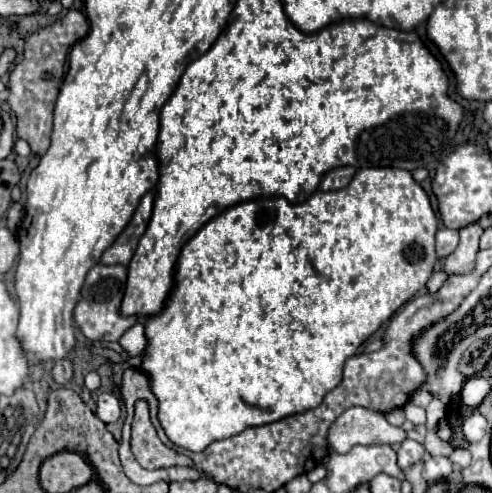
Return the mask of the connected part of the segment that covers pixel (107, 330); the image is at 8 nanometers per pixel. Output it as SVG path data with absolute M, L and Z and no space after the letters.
M97 263L85 279L83 297L75 307L75 323L81 327L87 339L93 341L119 341L119 337L137 323L137 317L121 315L121 299L125 293L127 267L125 265L101 265Z

